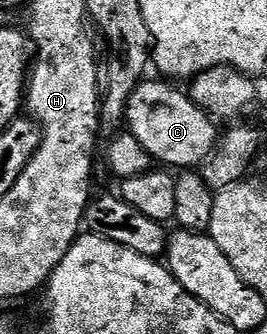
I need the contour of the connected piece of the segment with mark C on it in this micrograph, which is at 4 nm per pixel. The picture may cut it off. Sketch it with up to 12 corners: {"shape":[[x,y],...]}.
{"shape":[[145,79],[127,131],[153,161],[199,169],[218,143],[187,91]]}

